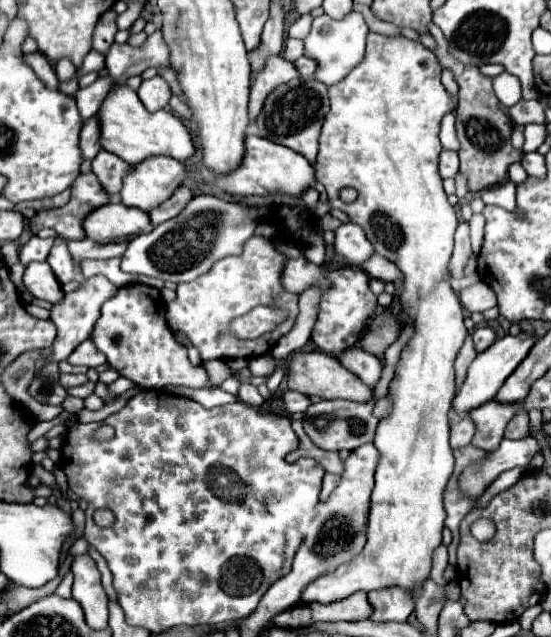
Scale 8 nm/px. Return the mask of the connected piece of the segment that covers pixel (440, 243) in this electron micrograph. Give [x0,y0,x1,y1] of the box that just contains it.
[301,33,467,603]

